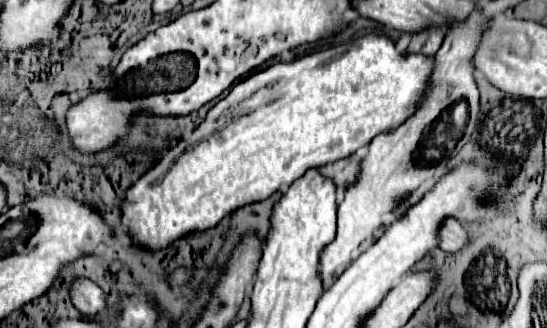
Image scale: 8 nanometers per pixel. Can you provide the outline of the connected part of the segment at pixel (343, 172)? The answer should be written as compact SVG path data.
M358 150L356 154L340 160L340 162L334 162L334 164L328 164L328 166L322 166L320 172L324 172L324 176L332 176L332 180L344 188L348 186L348 182L352 178L356 178L358 170L360 170L360 158L364 158L364 152Z

